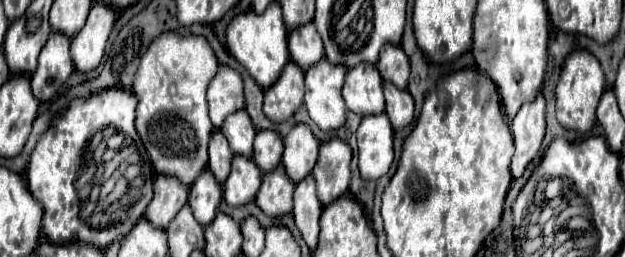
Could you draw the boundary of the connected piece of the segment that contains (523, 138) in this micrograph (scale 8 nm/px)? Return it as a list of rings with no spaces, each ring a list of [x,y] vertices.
[[[542,93],[532,103],[524,103],[518,111],[518,115],[512,121],[514,129],[514,143],[516,143],[516,153],[512,159],[512,177],[518,179],[526,171],[528,163],[536,157],[544,131],[546,131],[546,101]]]

